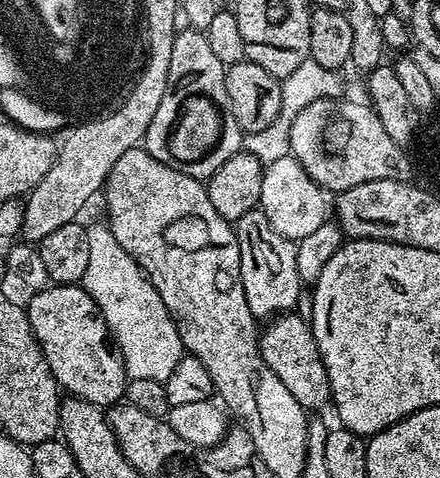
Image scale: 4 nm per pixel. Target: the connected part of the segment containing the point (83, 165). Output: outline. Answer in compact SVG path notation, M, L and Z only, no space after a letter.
M175 26L170 30L151 30L151 42L144 68L139 73L139 79L136 80L135 86L131 89L131 95L123 101L121 108L117 108L112 114L107 114L103 118L83 120L72 125L75 127L64 136L63 143L61 141L58 143L55 163L49 168L49 172L45 172L45 176L41 176L38 184L31 189L31 193L26 195L25 224L21 235L24 243L38 244L43 242L45 236L49 236L49 232L57 232L57 228L61 228L61 224L76 221L80 217L79 213L82 212L83 205L98 190L100 193L106 187L107 177L113 164L117 164L117 160L121 160L121 156L125 156L125 152L136 149L146 139L149 124L157 113L157 104L161 104L161 100L165 96L165 88L169 84L170 42L175 38L176 33Z

